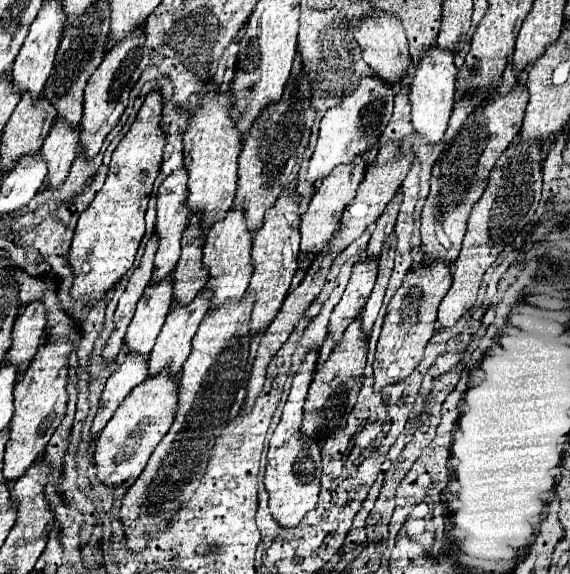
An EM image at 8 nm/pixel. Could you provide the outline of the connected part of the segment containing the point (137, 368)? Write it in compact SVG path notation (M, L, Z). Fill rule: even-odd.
M127 354L125 362L109 376L95 420L91 424L91 440L105 428L107 420L111 420L113 412L119 408L119 404L125 400L125 396L139 386L147 378L147 362L135 354Z

